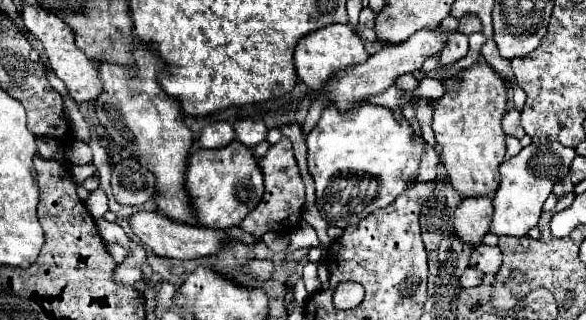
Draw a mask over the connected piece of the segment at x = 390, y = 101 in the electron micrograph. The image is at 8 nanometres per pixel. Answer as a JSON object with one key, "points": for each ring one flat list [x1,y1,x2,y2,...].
{"points":[[392,86,392,90,386,90,386,94,380,94,378,98,370,98,372,104,384,106,384,108,394,108,398,104,406,104,408,100,410,100,410,96,402,96,396,86]]}

